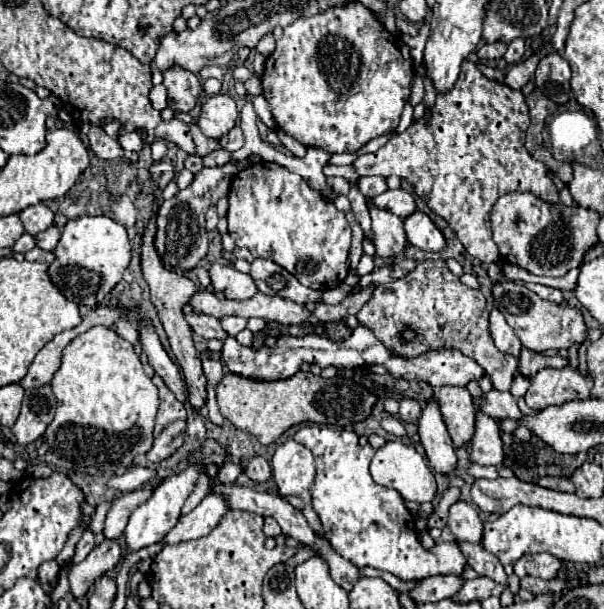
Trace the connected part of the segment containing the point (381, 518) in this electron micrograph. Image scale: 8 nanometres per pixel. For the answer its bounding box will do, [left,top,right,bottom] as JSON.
[293,424,467,580]

